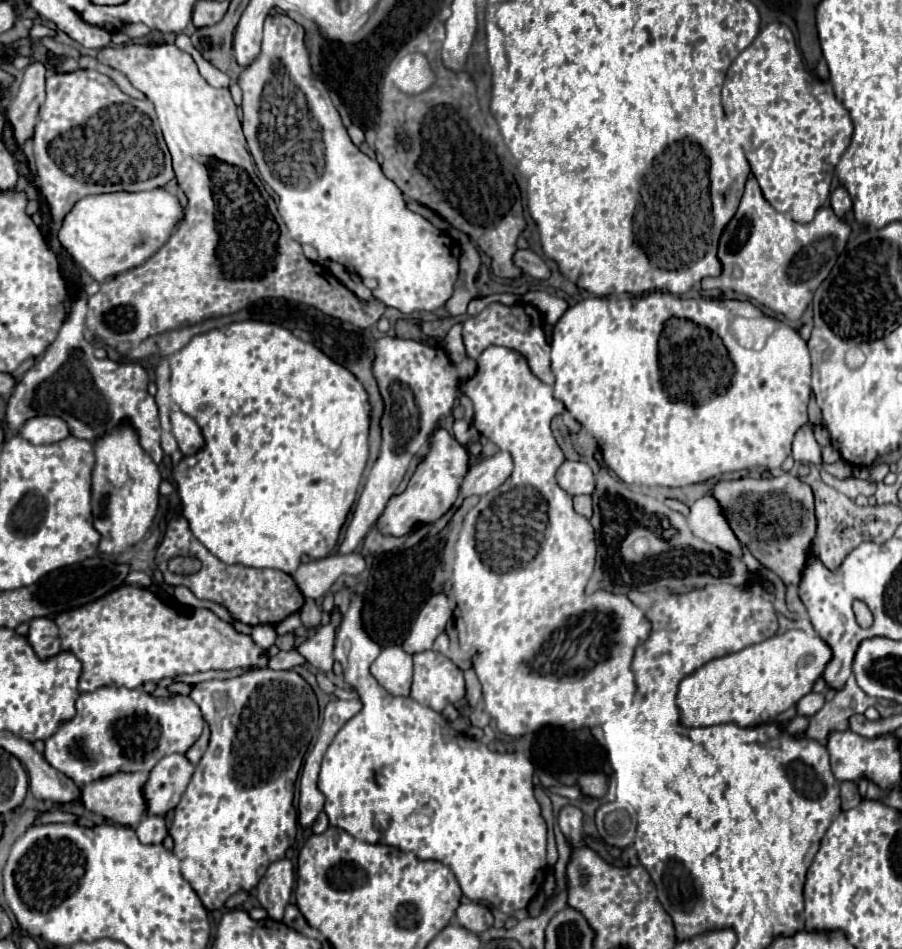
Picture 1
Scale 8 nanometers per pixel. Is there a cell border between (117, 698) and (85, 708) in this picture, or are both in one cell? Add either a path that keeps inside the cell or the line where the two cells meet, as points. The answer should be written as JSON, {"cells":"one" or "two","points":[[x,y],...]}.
{"cells":"one","points":[[101,705]]}

